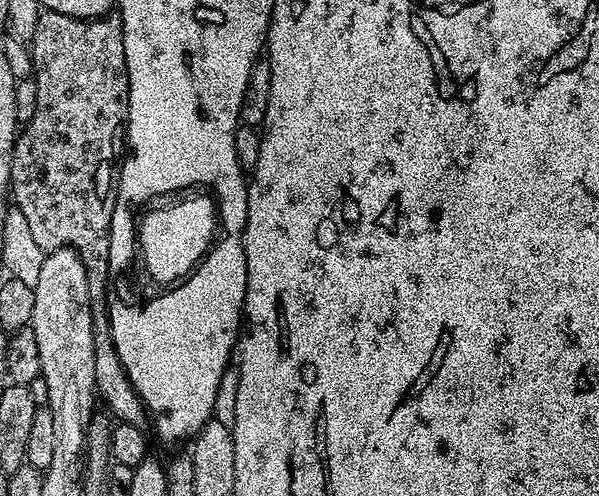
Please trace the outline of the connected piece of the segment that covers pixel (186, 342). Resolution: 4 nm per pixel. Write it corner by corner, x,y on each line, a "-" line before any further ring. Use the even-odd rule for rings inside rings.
225,217
223,226
211,238
223,242
223,246
217,248
221,254
212,257
212,261
190,280
187,290
165,294
151,310
145,312
129,310
126,302
117,299
112,299
109,304
112,342
153,424
155,420
156,434
163,440
170,436
175,440
183,440
186,436
187,439
194,438
207,421
212,419
217,402
217,386
221,386
221,378
232,363
233,353
241,336
243,303
247,289
247,263
242,244
241,221

